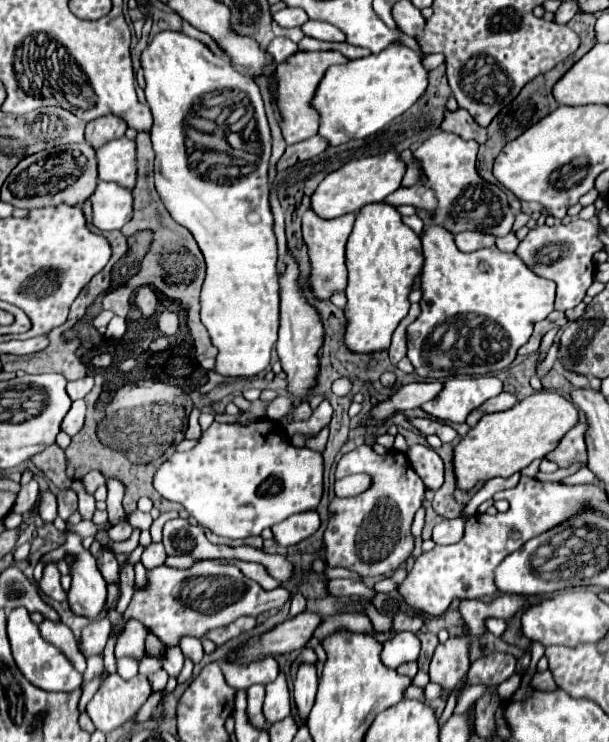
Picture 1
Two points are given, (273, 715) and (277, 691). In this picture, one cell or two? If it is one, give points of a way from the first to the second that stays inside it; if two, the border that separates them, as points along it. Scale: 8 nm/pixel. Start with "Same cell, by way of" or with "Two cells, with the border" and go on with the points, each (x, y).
Same cell, by way of (269, 704)

